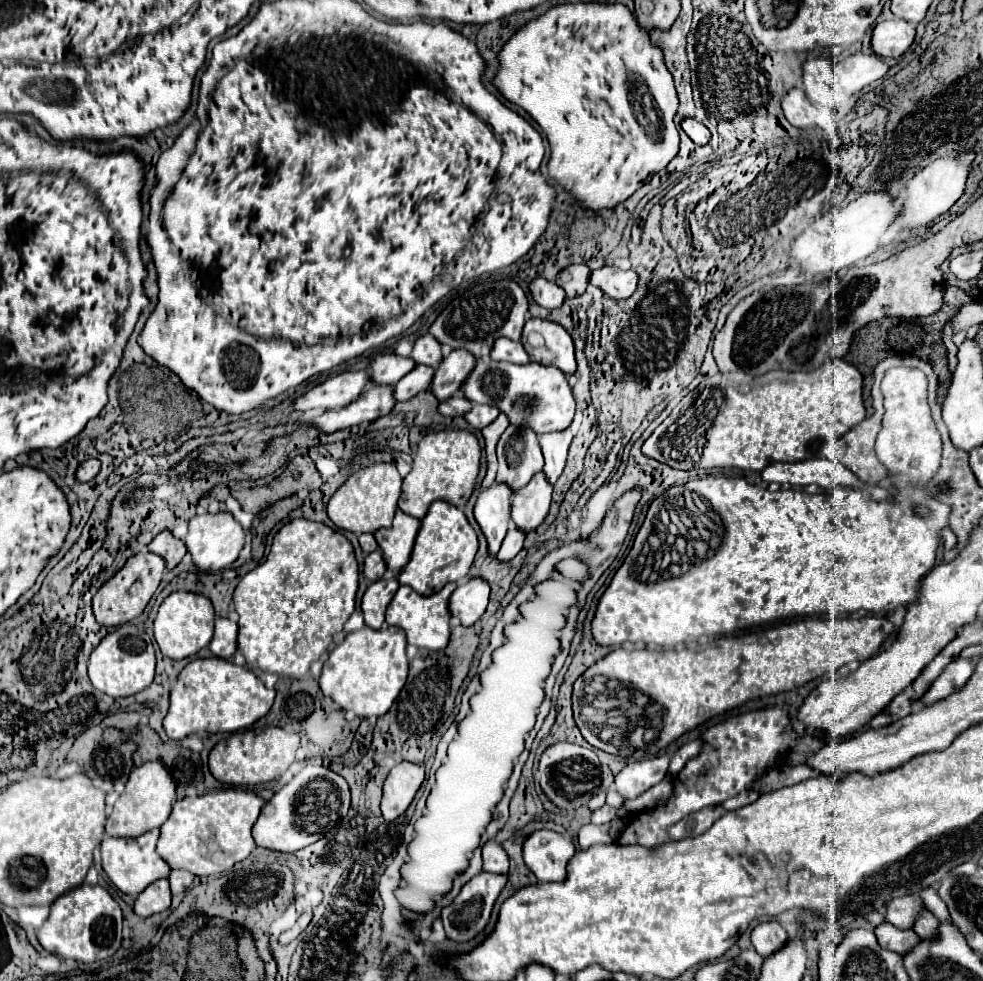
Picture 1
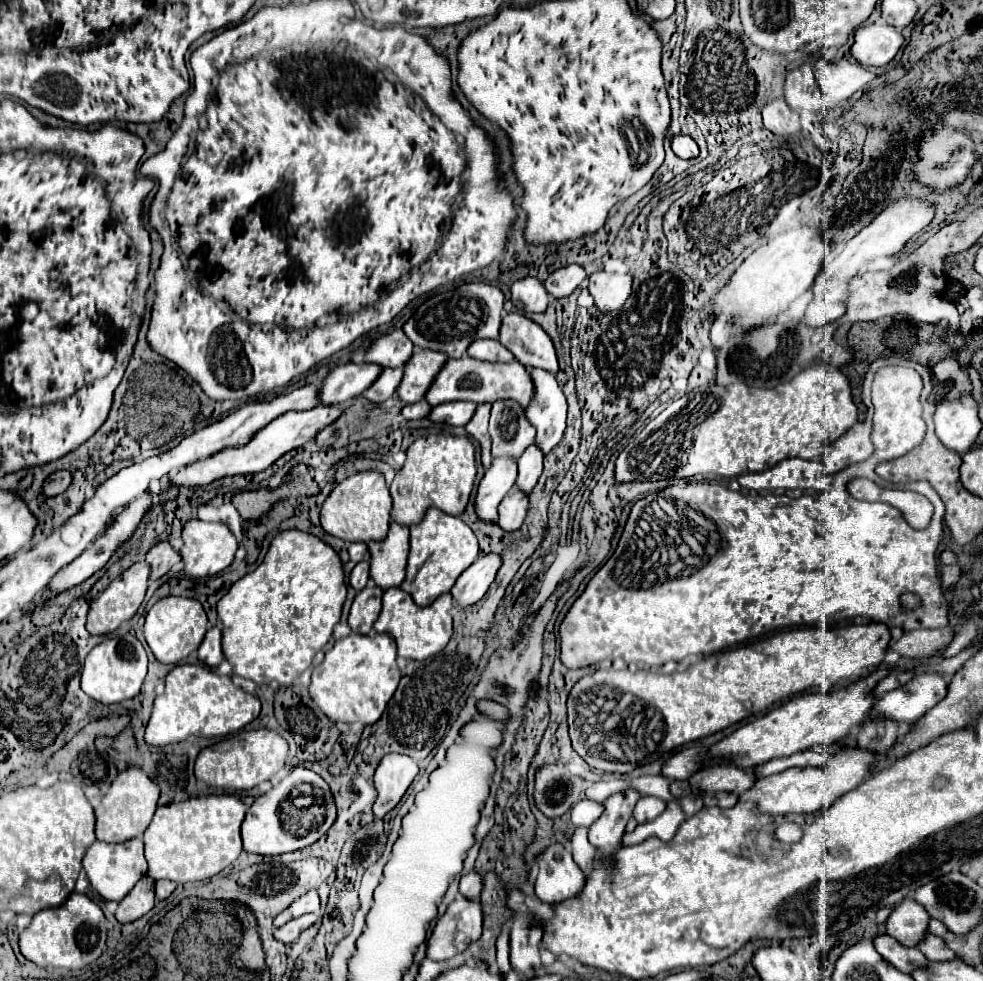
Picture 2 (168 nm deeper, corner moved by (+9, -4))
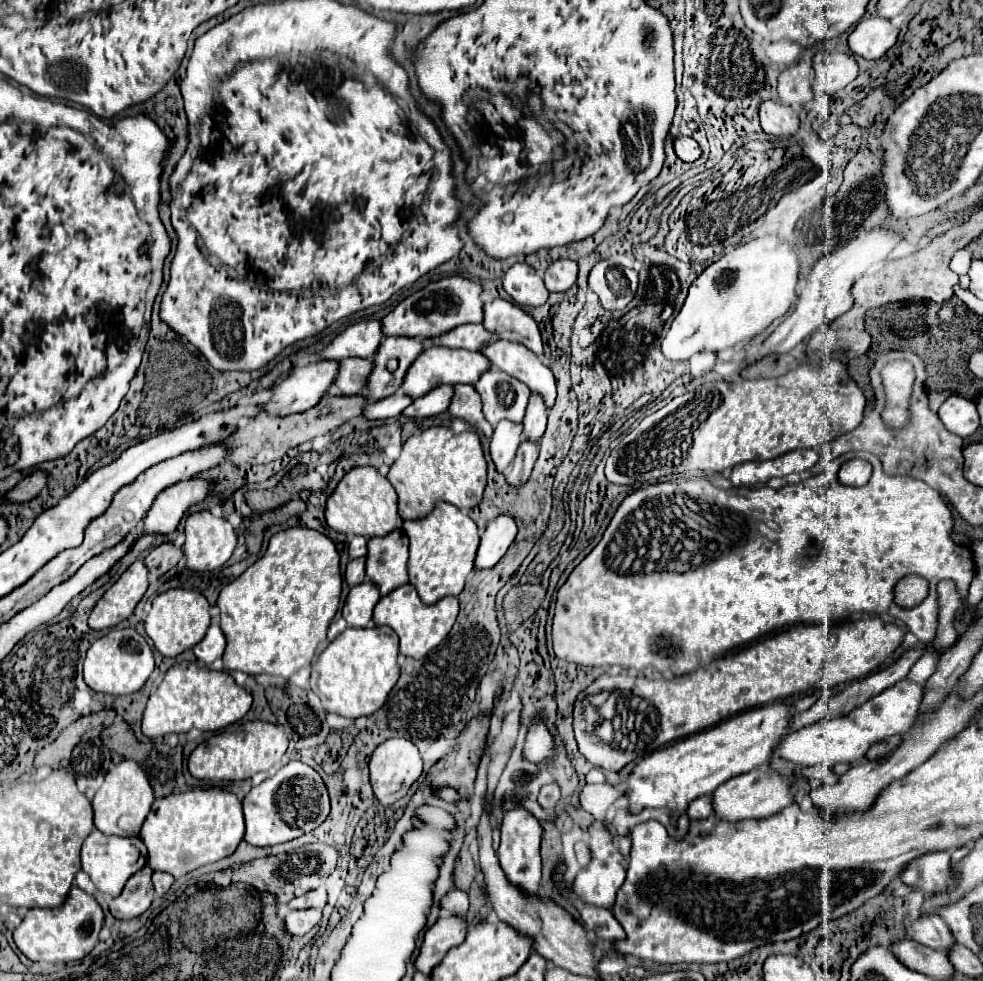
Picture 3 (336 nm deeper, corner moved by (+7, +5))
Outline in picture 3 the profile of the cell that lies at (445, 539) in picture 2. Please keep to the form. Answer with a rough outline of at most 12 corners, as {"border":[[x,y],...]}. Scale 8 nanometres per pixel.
{"border":[[437,503],[405,521],[409,583],[457,597],[479,547],[475,521]]}

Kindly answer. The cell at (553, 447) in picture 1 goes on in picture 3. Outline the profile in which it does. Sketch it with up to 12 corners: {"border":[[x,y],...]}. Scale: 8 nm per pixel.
{"border":[[497,339],[479,349],[493,367],[553,407],[553,373],[527,347]]}

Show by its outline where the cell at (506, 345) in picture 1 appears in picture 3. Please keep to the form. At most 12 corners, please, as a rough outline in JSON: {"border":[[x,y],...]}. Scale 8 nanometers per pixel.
{"border":[[459,325],[429,341],[449,349],[479,351],[495,341],[483,325]]}

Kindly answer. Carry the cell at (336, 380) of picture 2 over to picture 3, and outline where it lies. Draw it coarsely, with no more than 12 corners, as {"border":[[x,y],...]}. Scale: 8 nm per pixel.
{"border":[[335,361],[293,367],[259,403],[265,415],[317,405],[333,383]]}

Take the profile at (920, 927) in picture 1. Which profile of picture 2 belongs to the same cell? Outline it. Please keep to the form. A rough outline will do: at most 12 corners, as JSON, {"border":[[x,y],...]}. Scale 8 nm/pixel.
{"border":[[931,932],[917,944],[927,960],[951,960],[955,954]]}

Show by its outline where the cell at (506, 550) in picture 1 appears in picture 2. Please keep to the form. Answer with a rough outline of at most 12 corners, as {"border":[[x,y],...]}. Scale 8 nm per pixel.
{"border":[[513,488],[499,504],[499,526],[519,530],[527,496]]}

